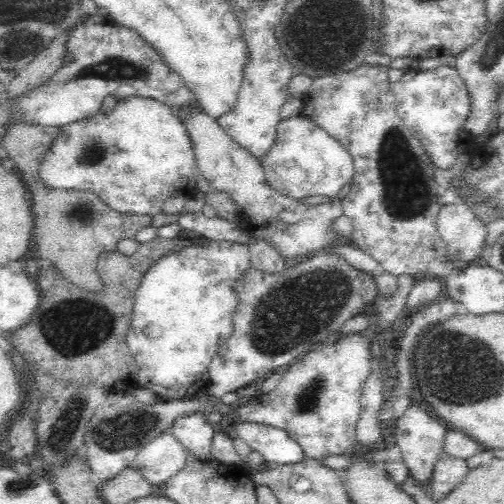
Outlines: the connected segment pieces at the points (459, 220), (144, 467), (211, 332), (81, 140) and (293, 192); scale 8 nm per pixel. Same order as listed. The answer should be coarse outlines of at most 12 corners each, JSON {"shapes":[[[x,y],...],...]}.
{"shapes":[[[465,202],[444,206],[437,232],[463,264],[487,254],[486,220]],[[173,434],[140,449],[134,467],[152,485],[182,470],[186,449]],[[248,244],[164,255],[127,343],[135,386],[192,398],[231,332]],[[131,93],[59,127],[48,189],[162,213],[200,178],[174,108]],[[302,114],[281,119],[258,159],[292,201],[337,198],[348,149]]]}

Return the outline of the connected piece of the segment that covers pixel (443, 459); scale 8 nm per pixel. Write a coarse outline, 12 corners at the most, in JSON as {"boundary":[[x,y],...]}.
{"boundary":[[443,451],[433,472],[433,490],[449,493],[468,465]]}

